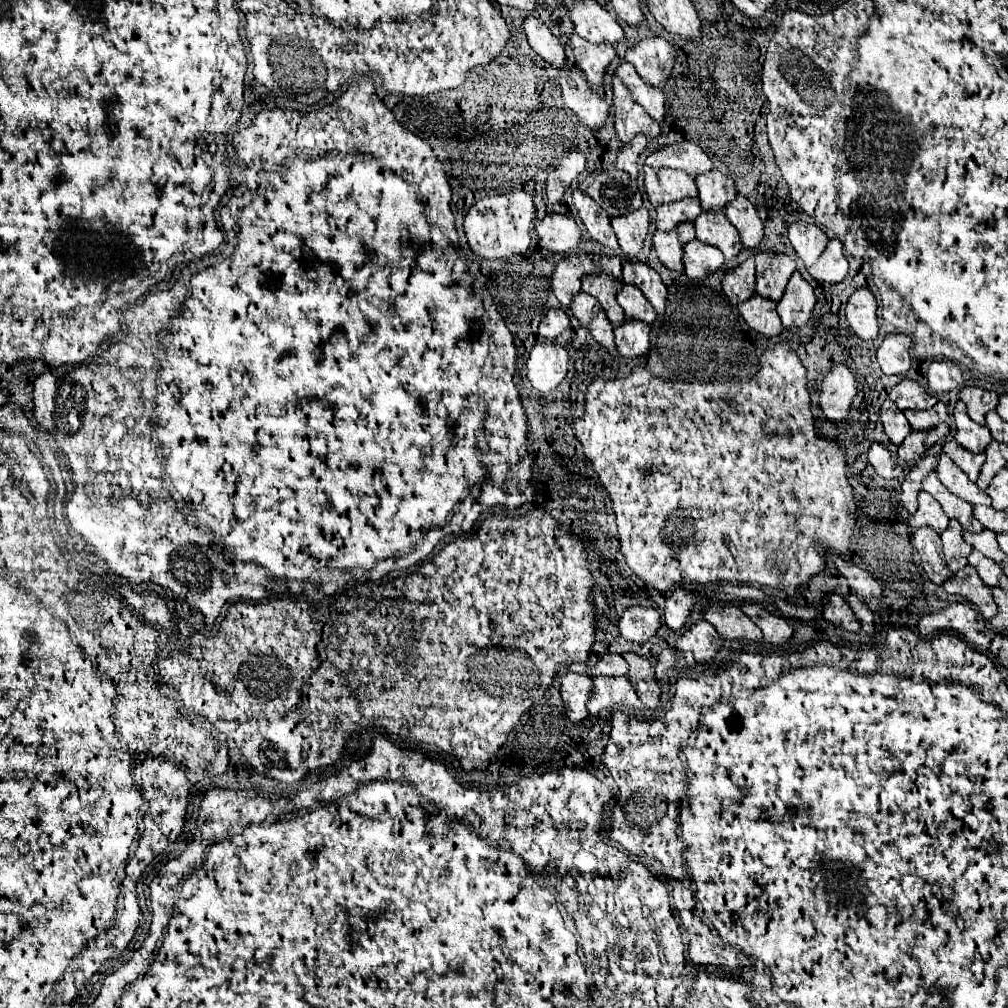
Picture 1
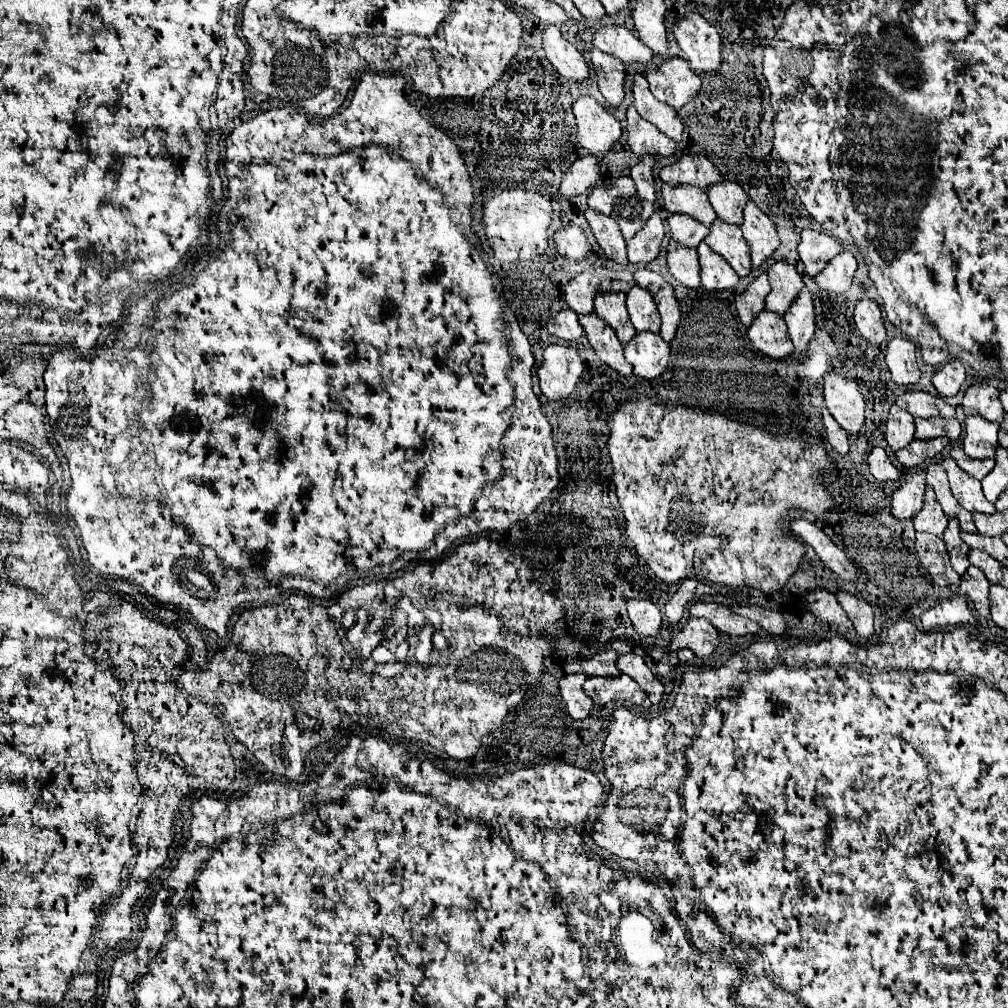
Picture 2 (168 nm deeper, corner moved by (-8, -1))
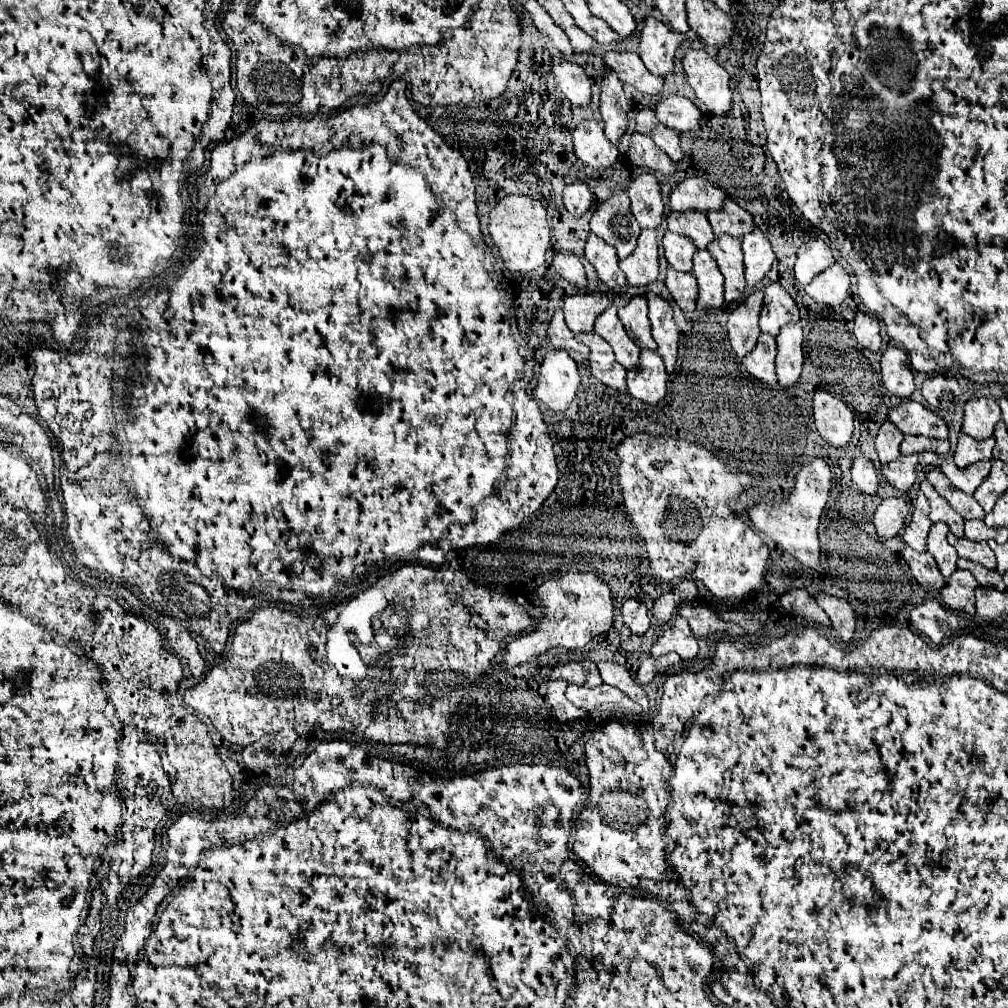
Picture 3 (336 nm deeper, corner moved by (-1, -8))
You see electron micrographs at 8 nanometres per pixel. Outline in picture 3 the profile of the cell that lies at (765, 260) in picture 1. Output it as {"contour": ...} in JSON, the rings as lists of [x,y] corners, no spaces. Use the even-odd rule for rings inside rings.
{"contour":[[[770,283],[764,293],[766,295],[764,295],[764,305],[760,313],[760,329],[776,337],[786,323],[800,319],[798,307],[794,299],[778,283]]]}

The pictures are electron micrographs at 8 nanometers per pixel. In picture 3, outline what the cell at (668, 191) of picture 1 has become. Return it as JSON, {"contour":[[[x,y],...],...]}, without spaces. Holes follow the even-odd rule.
{"contour":[[[670,213],[668,229],[692,239],[698,249],[704,249],[714,241],[712,227],[708,225],[708,217],[704,213]]]}

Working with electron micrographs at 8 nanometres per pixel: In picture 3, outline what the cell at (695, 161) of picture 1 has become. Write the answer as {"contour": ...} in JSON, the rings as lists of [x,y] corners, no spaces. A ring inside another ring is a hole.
{"contour":[[[690,177],[684,179],[680,185],[676,185],[670,193],[670,207],[672,211],[686,213],[686,211],[720,211],[724,207],[726,193],[714,185],[710,185],[706,179]]]}

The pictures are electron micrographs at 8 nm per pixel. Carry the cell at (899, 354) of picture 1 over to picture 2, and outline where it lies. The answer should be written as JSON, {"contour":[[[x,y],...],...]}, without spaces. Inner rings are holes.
{"contour":[[[893,338],[885,350],[885,362],[891,370],[893,382],[897,382],[901,386],[917,384],[921,370],[917,364],[917,350],[911,340]]]}

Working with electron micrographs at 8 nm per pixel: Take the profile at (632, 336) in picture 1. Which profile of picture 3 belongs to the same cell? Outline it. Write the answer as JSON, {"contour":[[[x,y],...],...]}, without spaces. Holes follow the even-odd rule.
{"contour":[[[644,349],[640,355],[640,369],[628,371],[628,393],[642,403],[658,405],[666,397],[666,369],[656,351]]]}

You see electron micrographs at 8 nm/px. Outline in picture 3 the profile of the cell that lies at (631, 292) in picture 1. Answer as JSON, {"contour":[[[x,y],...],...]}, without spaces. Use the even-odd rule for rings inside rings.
{"contour":[[[636,295],[630,299],[628,305],[618,309],[618,317],[624,323],[624,329],[628,337],[640,347],[640,349],[652,349],[656,351],[656,341],[650,333],[650,319],[648,319],[648,303],[646,297]]]}

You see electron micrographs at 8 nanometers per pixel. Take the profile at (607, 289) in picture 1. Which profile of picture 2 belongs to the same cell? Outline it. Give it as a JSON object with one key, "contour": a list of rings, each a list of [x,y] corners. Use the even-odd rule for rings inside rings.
{"contour":[[[597,292],[595,312],[617,332],[621,344],[627,344],[637,334],[637,330],[631,326],[631,320],[627,316],[623,292]]]}

